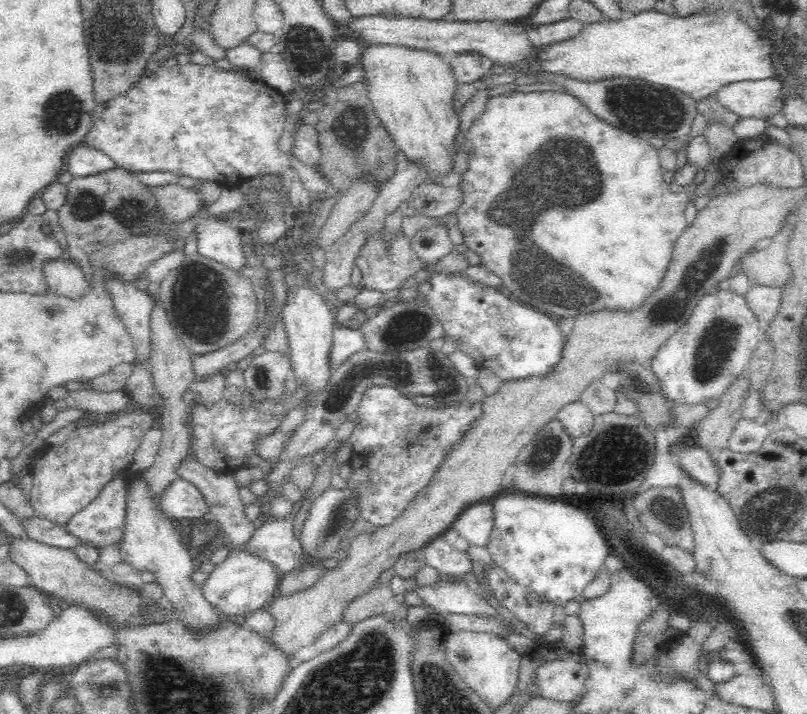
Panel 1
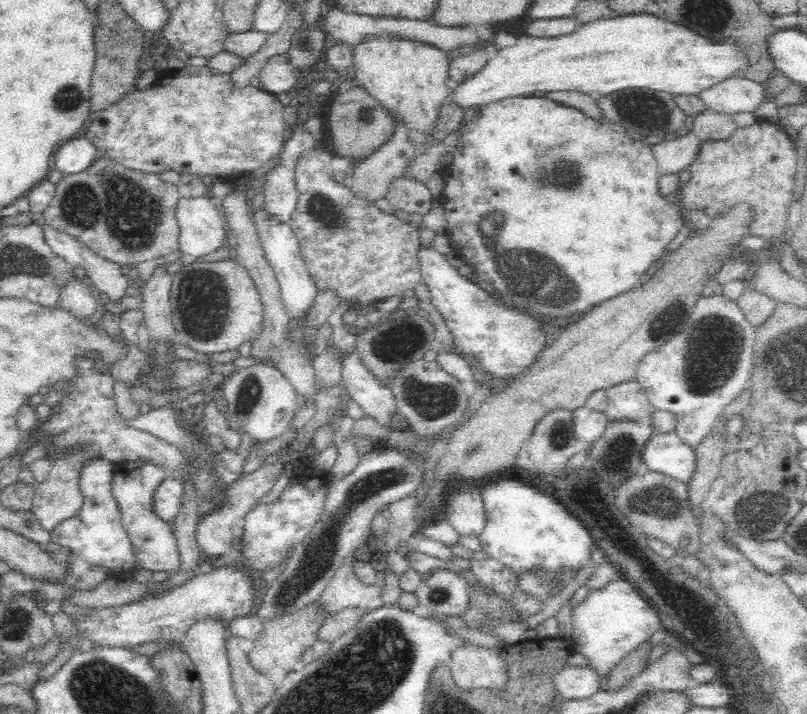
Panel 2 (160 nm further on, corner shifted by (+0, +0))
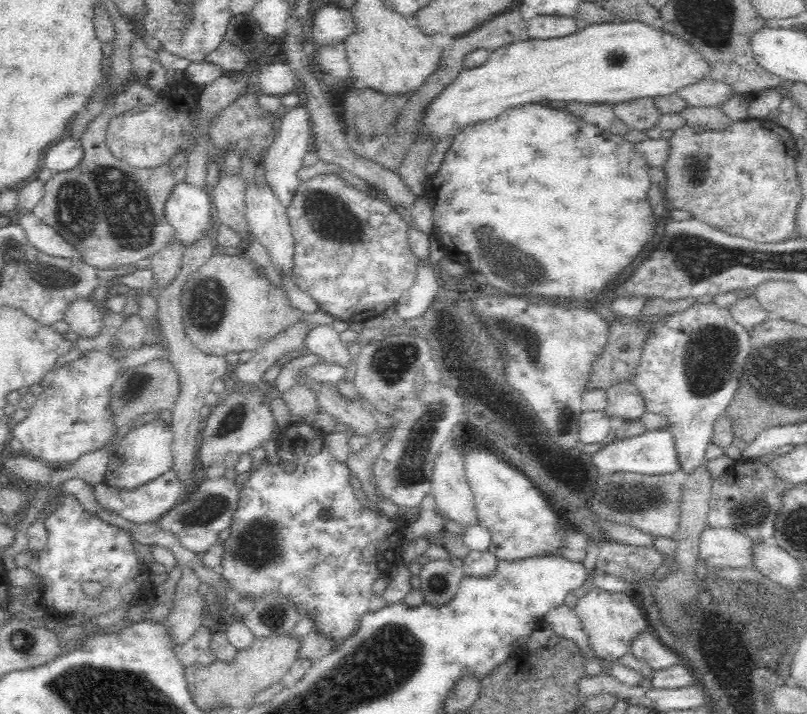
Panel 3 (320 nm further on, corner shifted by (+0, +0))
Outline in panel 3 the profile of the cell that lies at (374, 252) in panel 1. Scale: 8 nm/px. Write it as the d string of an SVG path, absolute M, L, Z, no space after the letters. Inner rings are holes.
M326 173L312 176L307 180L299 181L297 191L295 192L292 204L287 208L287 217L292 228L292 234L296 239L295 250L295 284L307 294L309 294L319 309L325 310L330 315L337 317L344 321L366 321L371 317L375 317L383 313L389 306L392 306L395 301L398 301L401 296L416 282L419 264L412 253L409 246L410 228L408 224L402 219L400 213L395 209L389 207L384 201L377 197L370 197L370 194L363 193L358 189L352 187L346 181L337 177L335 174Z

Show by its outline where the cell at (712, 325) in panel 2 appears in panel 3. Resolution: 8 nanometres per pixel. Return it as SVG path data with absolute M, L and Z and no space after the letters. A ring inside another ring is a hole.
M696 301L689 308L664 318L645 344L639 367L631 381L645 398L647 410L667 417L667 428L675 440L685 472L690 472L696 464L700 464L707 444L712 441L714 423L726 412L736 396L742 368L752 348L751 333L748 334L748 330L734 320L729 308L718 306L714 301L706 304Z

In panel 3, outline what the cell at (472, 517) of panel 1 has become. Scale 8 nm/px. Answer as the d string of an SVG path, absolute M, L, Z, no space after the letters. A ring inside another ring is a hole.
M456 445L444 448L439 456L432 479L432 493L439 511L464 530L478 525L475 496L468 480L462 453Z

